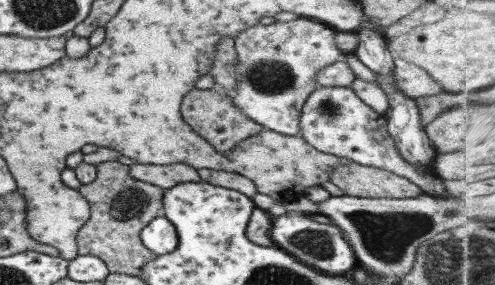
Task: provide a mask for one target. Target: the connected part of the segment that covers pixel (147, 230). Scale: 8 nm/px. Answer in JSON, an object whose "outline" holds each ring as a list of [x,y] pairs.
{"outline":[[[163,215],[155,217],[141,229],[139,240],[142,247],[155,256],[171,253],[177,246],[175,229]]]}

